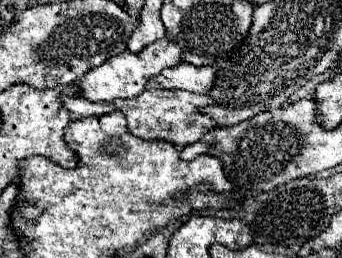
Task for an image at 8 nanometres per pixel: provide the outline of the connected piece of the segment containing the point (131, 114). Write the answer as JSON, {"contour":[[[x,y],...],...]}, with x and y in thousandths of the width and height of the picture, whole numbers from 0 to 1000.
{"contour":[[[427,349],[409,372],[398,372],[392,388],[333,388],[333,395],[263,395],[246,380],[199,380],[181,372],[187,411],[228,457],[263,457],[263,450],[304,450],[322,442],[333,426],[351,426],[368,465],[374,465],[374,504],[421,543],[491,543],[503,558],[520,558],[532,574],[544,574],[544,558],[567,558],[579,550],[602,504],[626,496],[632,481],[620,481],[614,450],[596,450],[591,419],[620,411],[620,380],[614,372],[591,372],[591,364],[561,364],[544,349]]]}

